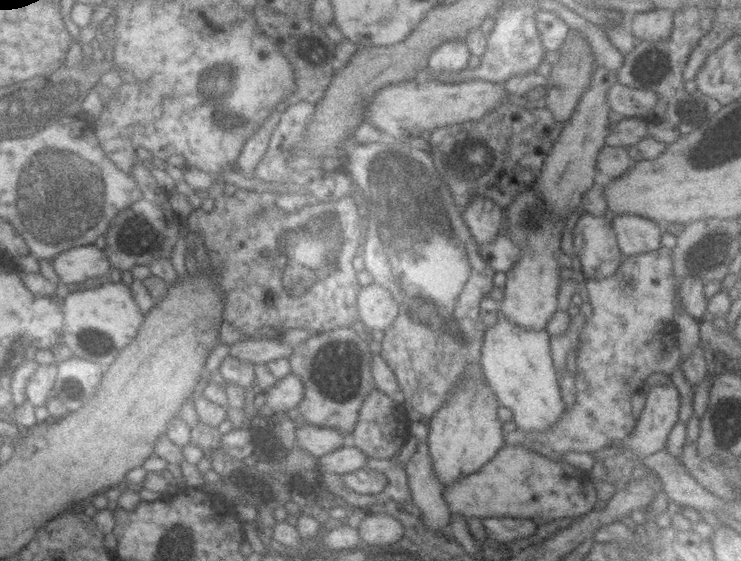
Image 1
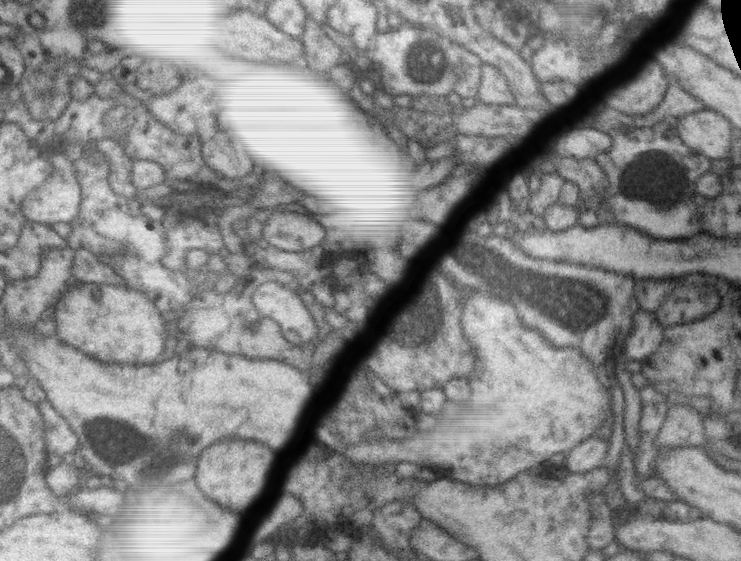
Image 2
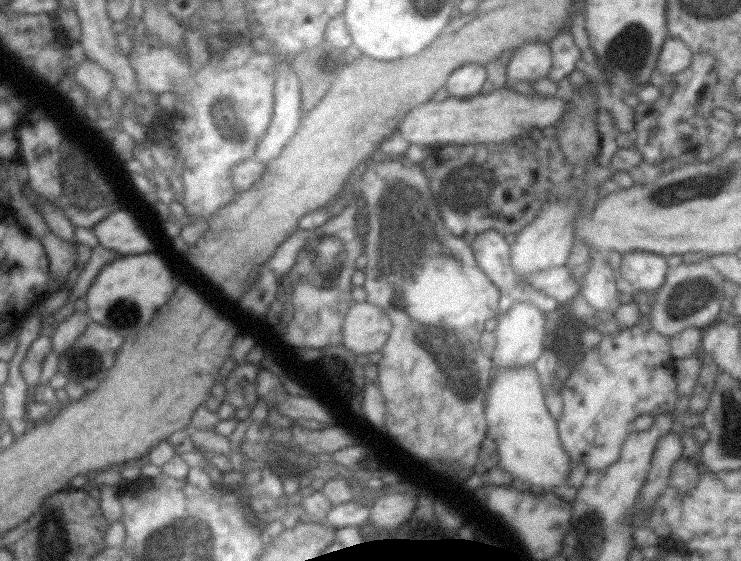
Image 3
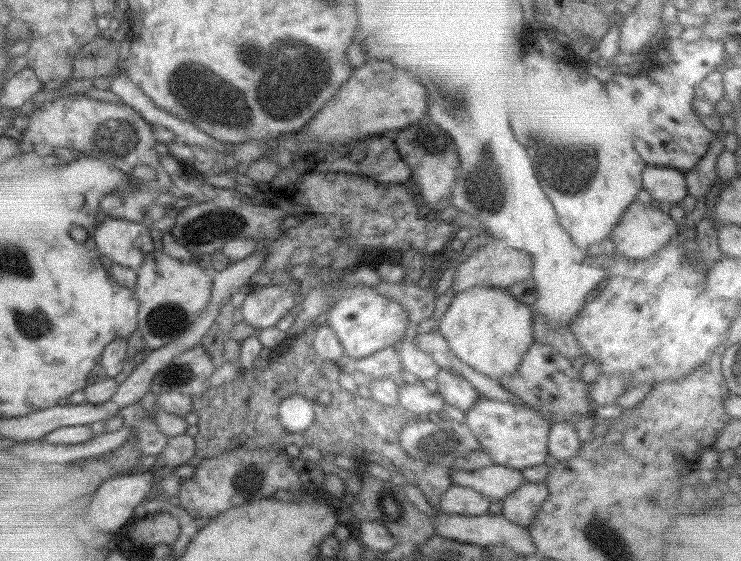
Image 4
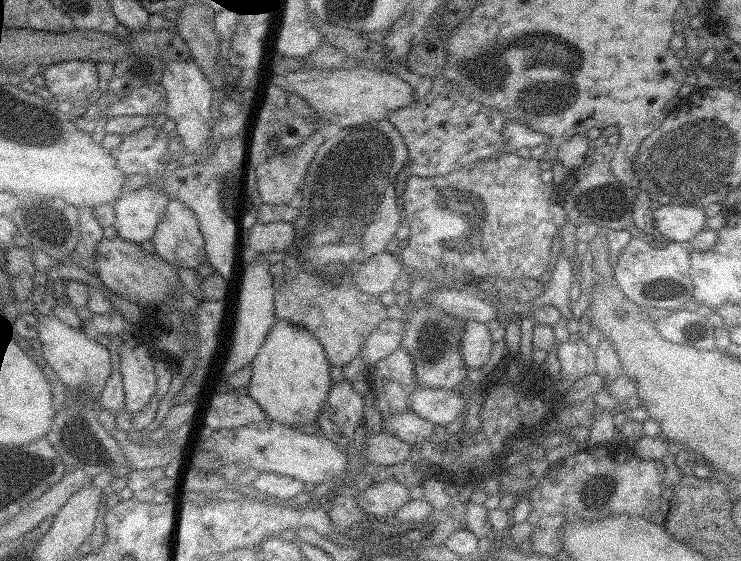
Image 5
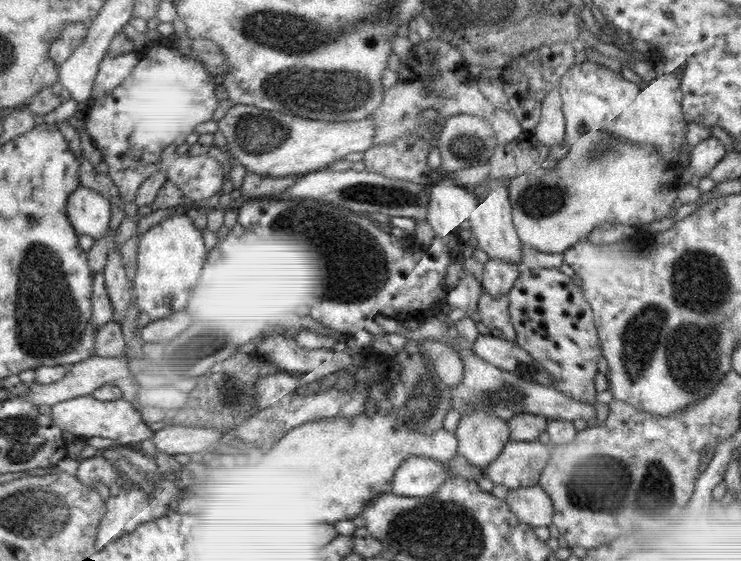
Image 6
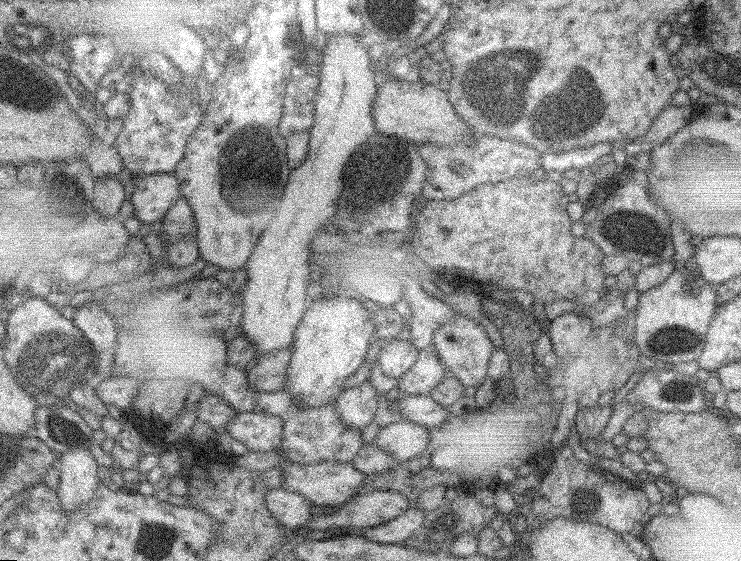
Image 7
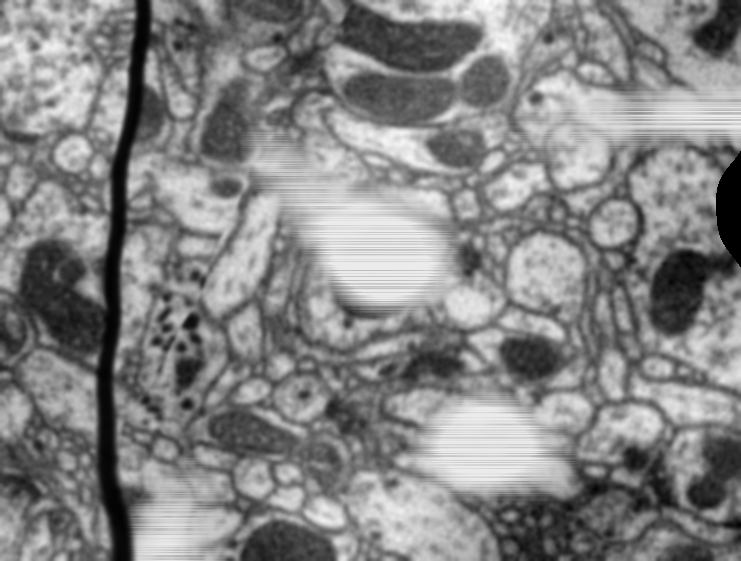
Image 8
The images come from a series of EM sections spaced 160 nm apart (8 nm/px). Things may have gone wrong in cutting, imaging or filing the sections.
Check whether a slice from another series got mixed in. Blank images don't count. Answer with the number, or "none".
2

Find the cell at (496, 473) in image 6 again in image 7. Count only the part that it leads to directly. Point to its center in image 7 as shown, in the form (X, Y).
(292, 511)

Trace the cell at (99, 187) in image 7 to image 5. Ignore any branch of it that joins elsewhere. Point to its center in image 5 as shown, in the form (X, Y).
(89, 229)

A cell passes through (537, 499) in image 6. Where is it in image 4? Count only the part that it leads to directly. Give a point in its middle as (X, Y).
(488, 532)

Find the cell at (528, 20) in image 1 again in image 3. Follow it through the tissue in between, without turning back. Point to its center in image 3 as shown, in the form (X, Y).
(532, 62)

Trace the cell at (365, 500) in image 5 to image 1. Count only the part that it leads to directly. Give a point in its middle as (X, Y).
(376, 530)

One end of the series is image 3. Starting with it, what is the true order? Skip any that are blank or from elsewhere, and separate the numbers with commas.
3, 1, 5, 7, 4, 8, 6

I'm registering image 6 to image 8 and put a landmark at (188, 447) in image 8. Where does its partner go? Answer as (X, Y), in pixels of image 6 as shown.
(546, 423)

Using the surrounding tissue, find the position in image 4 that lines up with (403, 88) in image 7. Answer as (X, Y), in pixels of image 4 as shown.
(403, 70)

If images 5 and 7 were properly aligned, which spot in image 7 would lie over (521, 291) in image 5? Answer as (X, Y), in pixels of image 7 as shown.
(531, 328)

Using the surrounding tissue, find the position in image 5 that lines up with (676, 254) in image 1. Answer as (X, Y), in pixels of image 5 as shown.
(99, 246)

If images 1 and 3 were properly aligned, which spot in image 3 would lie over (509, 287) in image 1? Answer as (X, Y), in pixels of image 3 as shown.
(507, 306)

